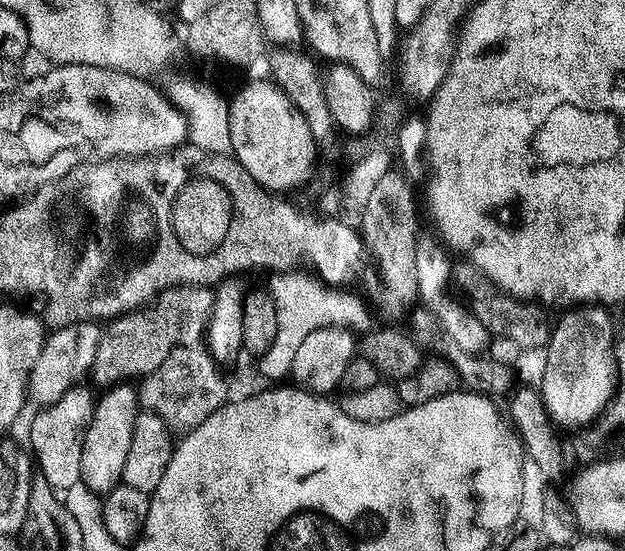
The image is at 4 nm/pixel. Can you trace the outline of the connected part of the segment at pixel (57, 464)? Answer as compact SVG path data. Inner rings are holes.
M73 385L69 390L48 406L41 406L28 427L28 443L34 456L38 474L46 477L46 481L57 493L70 489L70 485L80 483L82 473L82 441L92 419L94 406L93 388Z

